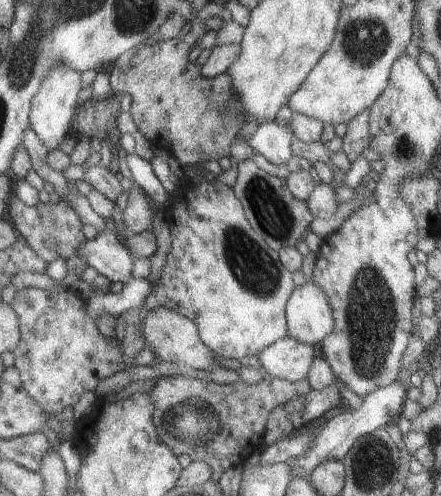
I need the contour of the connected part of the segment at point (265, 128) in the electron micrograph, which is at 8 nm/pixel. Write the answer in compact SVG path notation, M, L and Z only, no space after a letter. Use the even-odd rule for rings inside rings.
M267 122L260 124L258 130L246 142L252 147L254 152L260 153L273 165L286 165L287 161L293 156L292 145L293 137L295 137L292 126L284 122Z

